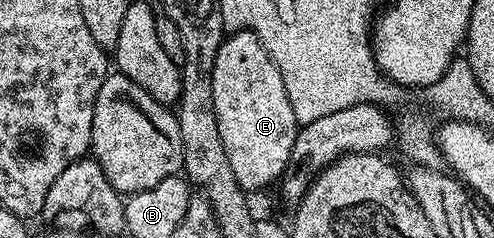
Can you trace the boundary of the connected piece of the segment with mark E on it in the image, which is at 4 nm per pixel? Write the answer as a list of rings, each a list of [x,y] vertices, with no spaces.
[[[249,30],[228,34],[221,49],[217,49],[213,109],[217,109],[217,130],[221,132],[233,177],[237,177],[243,190],[254,193],[270,183],[278,184],[289,165],[301,124],[293,113],[293,105],[289,105],[289,93],[285,93],[285,81],[281,81],[273,57]]]

